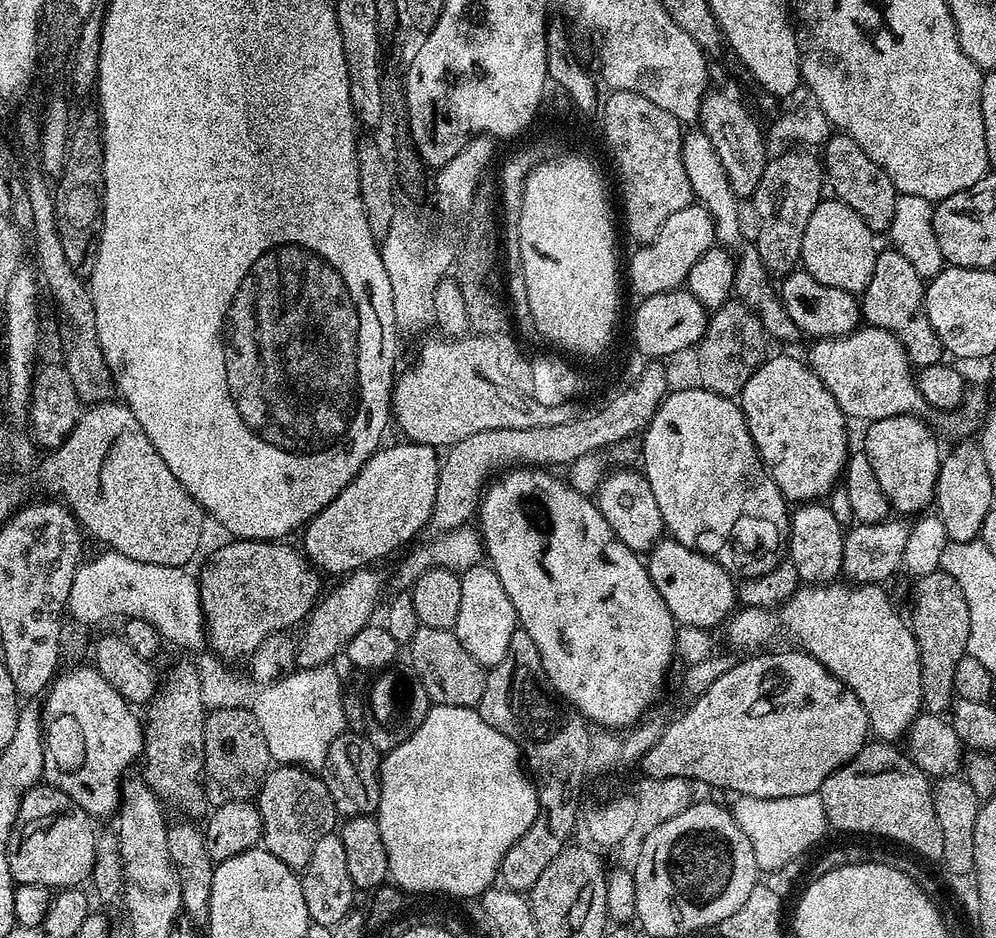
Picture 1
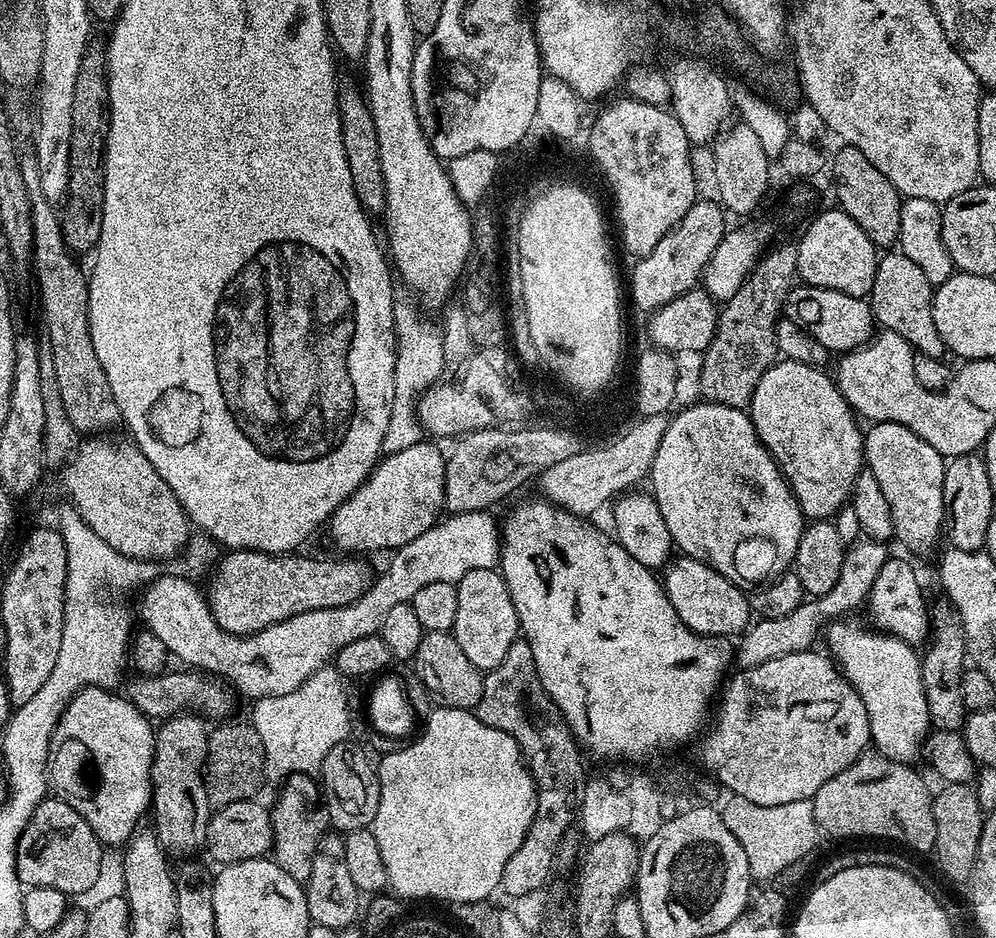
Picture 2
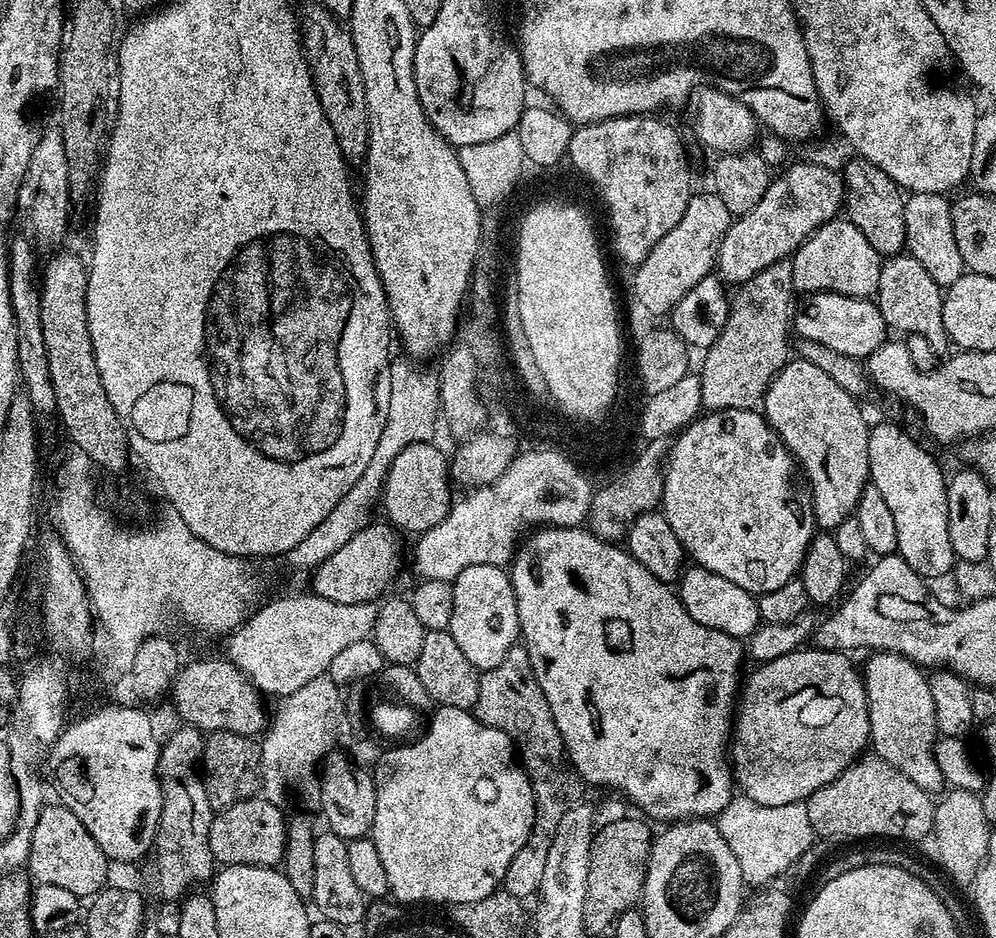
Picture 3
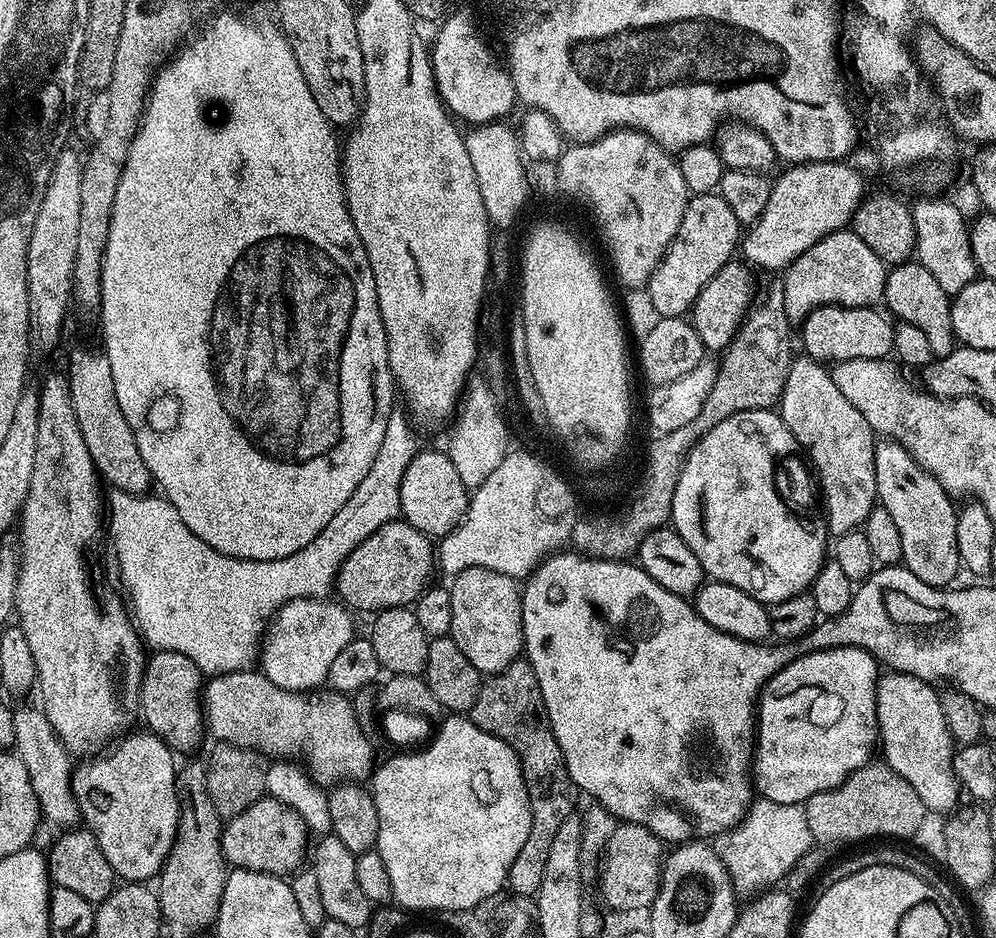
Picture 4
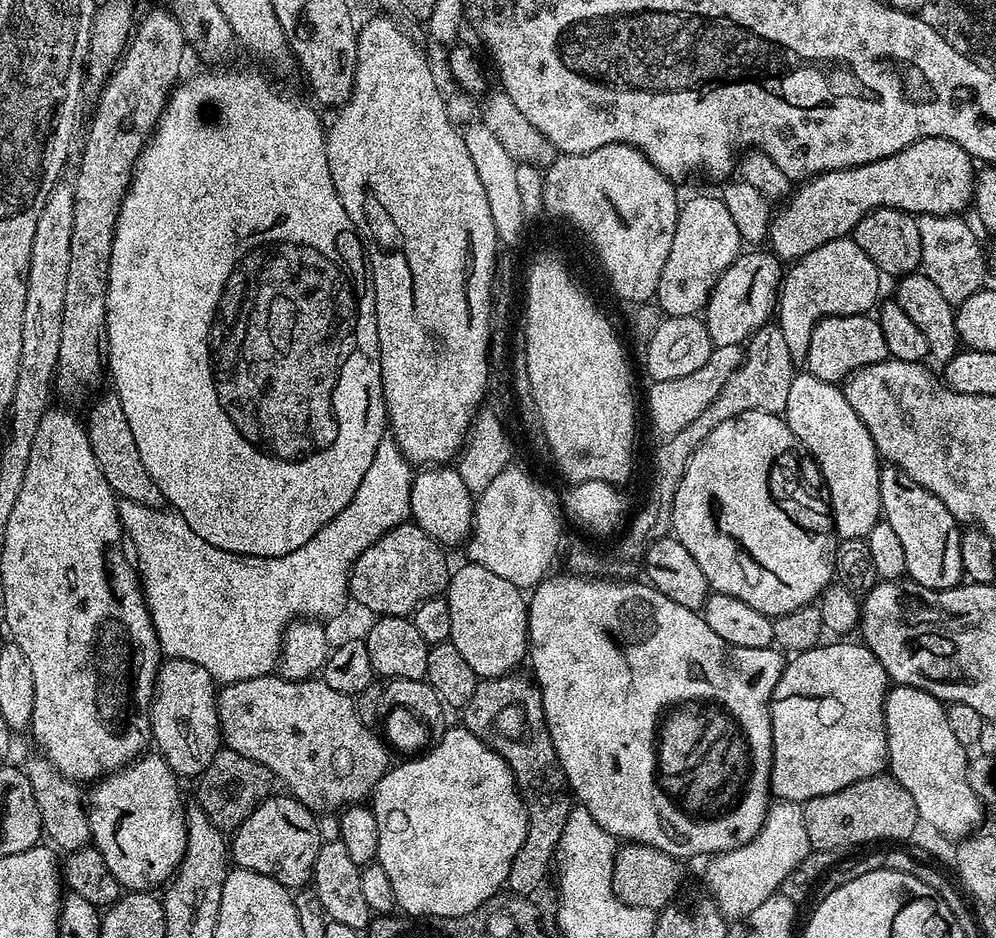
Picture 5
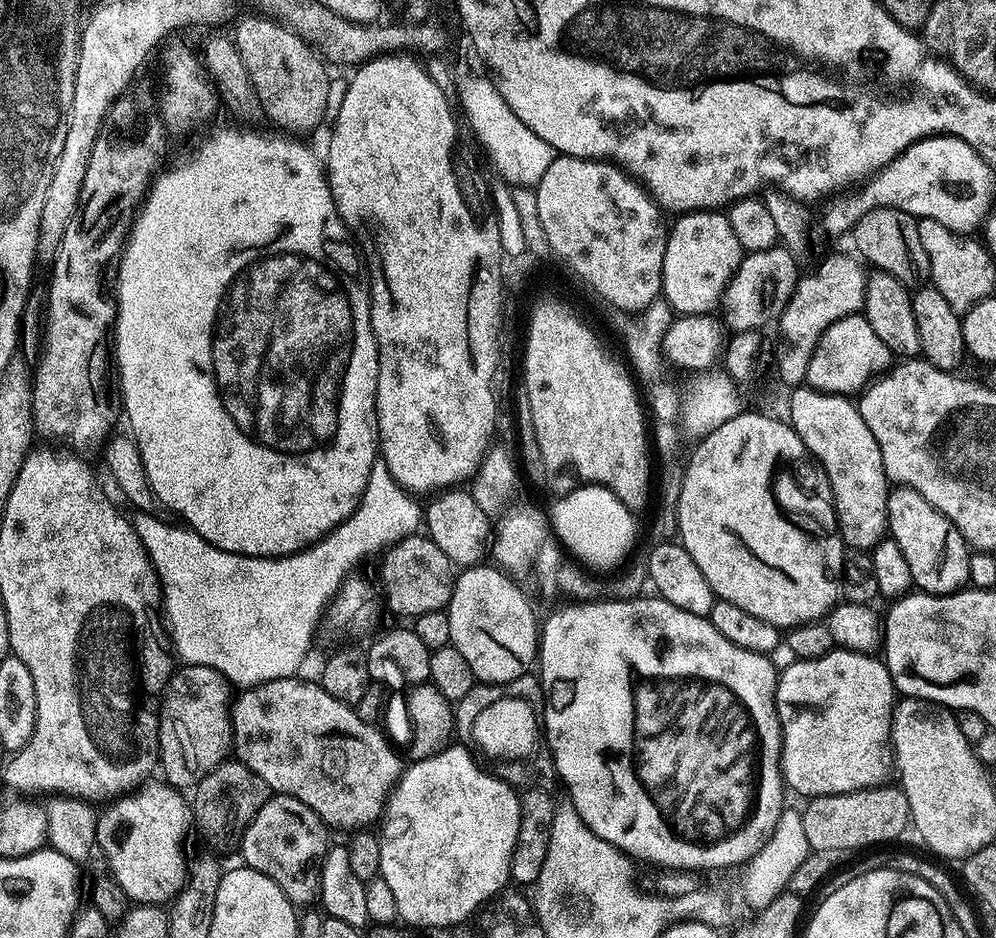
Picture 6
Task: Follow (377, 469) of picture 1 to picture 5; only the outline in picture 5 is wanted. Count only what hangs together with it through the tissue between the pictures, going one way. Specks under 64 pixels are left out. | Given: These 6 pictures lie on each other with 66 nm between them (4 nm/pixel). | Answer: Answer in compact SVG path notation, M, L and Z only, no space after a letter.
M428 466L417 471L410 490L411 519L441 546L463 545L472 531L474 495L452 466Z

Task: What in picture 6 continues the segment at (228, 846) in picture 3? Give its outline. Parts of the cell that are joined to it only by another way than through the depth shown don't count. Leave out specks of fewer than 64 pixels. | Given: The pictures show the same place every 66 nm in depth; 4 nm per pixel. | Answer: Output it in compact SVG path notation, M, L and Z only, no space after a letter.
M279 794L269 795L266 806L262 806L262 810L254 814L254 822L246 826L238 847L244 859L241 861L273 880L293 906L311 905L308 903L319 897L320 867L330 847L330 832L306 802Z

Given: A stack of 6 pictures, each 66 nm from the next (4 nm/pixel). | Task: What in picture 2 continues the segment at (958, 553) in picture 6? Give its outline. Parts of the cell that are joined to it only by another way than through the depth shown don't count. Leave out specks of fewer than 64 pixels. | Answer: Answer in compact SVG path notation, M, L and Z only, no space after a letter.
M894 422L873 423L872 429L864 432L864 462L867 471L878 478L882 495L890 506L890 518L894 522L894 536L908 548L928 548L936 539L941 539L944 527L944 466L945 457L930 446L930 442L922 442L914 430Z

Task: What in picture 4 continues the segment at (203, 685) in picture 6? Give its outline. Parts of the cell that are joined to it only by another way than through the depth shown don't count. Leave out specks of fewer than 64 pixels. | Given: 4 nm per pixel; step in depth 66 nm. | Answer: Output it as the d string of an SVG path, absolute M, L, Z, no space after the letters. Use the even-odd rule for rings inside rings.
M153 651L147 657L140 683L140 711L147 731L160 737L173 753L192 752L206 736L201 704L202 673L186 654ZM201 679L201 680L200 680Z

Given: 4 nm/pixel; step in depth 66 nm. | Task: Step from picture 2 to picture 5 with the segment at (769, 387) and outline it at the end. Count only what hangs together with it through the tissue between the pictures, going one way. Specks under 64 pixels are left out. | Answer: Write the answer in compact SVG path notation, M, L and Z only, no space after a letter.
M804 370L793 375L790 394L786 397L782 418L790 426L802 446L816 460L824 475L828 507L832 509L832 524L840 540L863 540L880 519L880 470L882 457L870 438L870 430L854 414L854 406L846 402L837 385L826 382Z

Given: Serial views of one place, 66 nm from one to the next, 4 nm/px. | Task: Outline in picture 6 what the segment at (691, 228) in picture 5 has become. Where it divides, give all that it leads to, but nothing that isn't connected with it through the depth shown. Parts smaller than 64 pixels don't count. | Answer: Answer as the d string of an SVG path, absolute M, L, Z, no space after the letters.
M720 210L686 212L671 221L666 258L662 258L662 296L681 316L707 316L719 305L730 278L746 253L740 247L727 215Z

